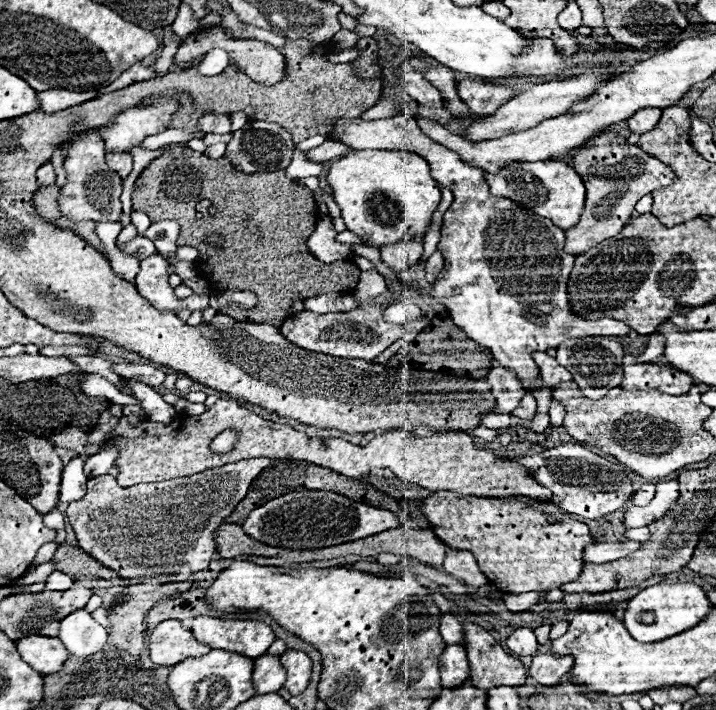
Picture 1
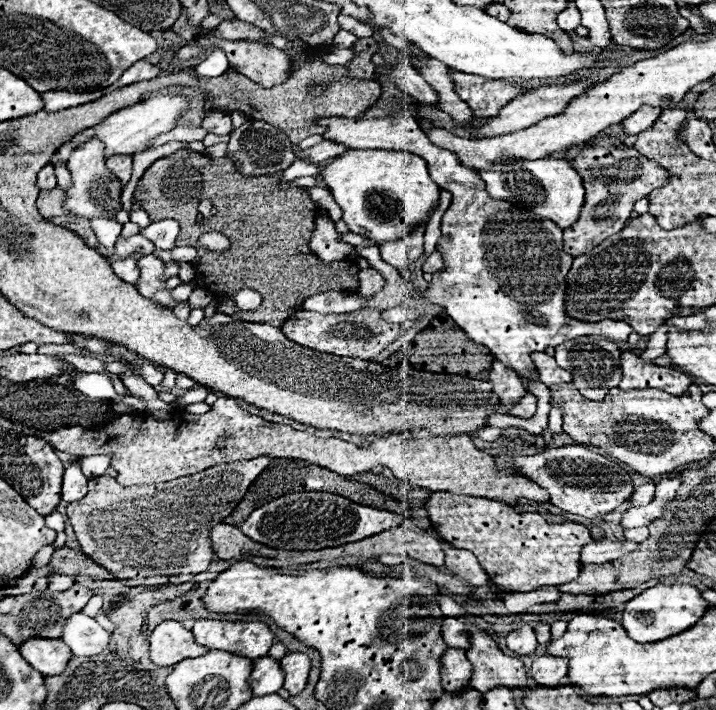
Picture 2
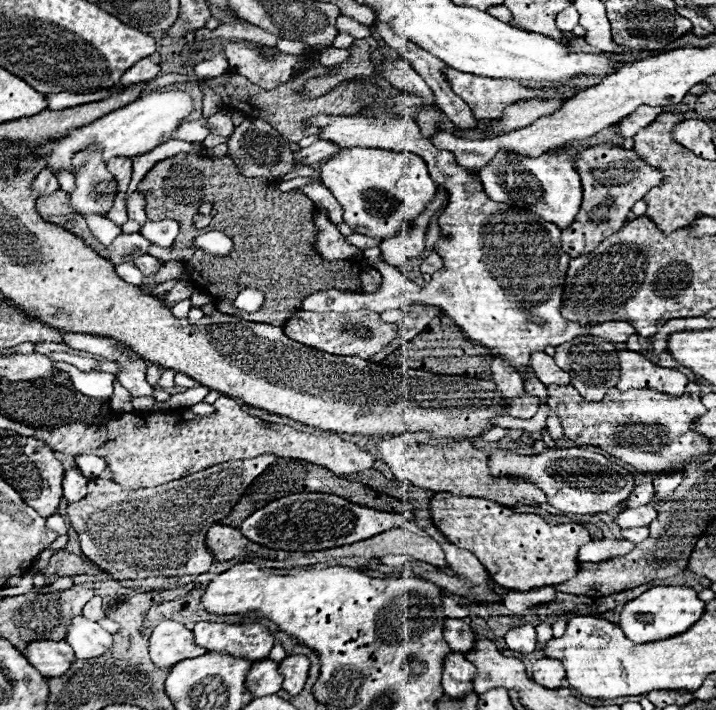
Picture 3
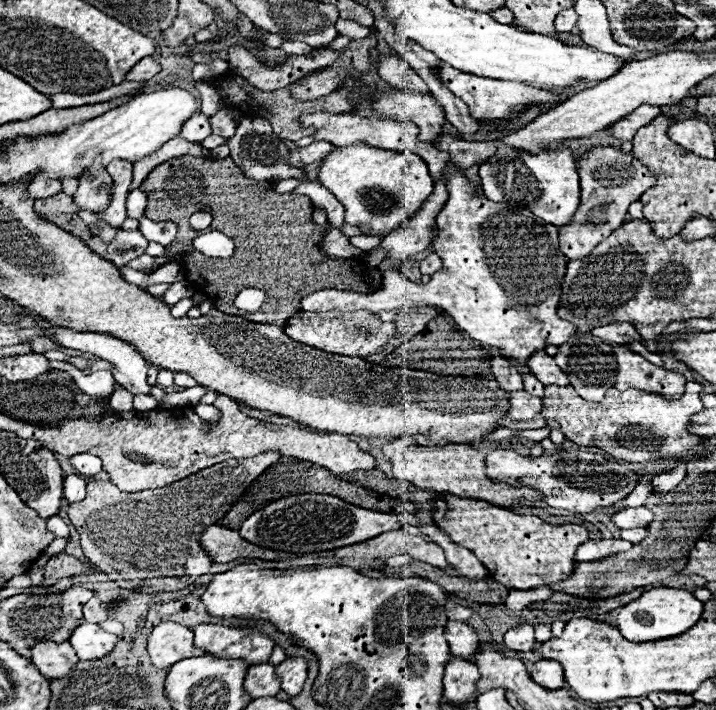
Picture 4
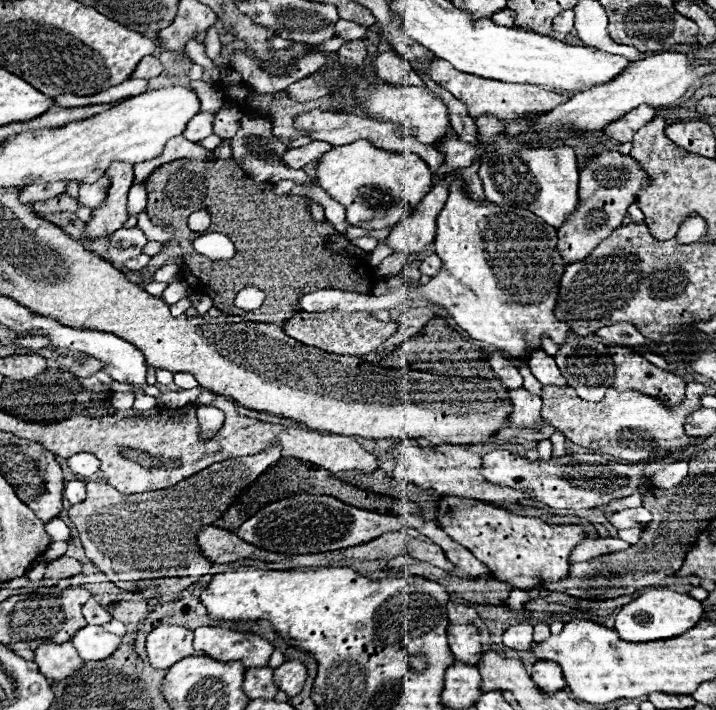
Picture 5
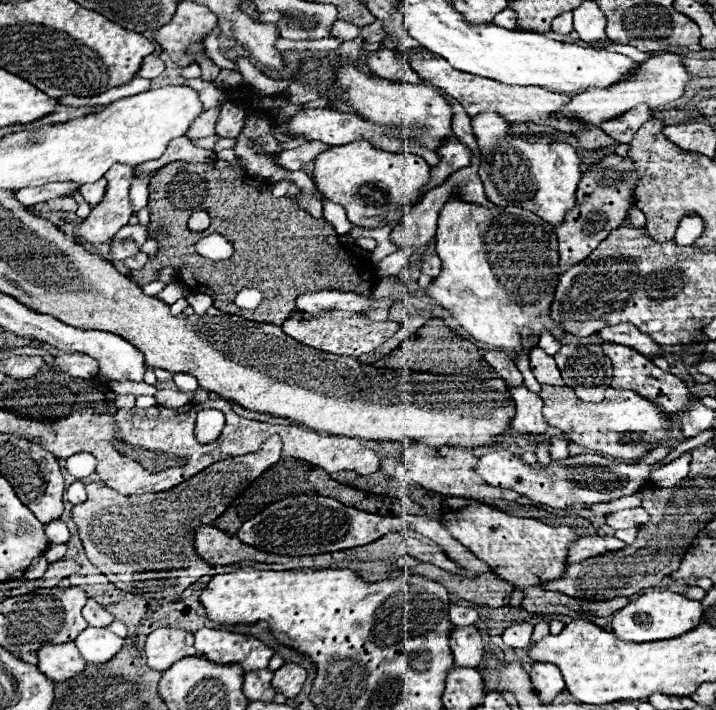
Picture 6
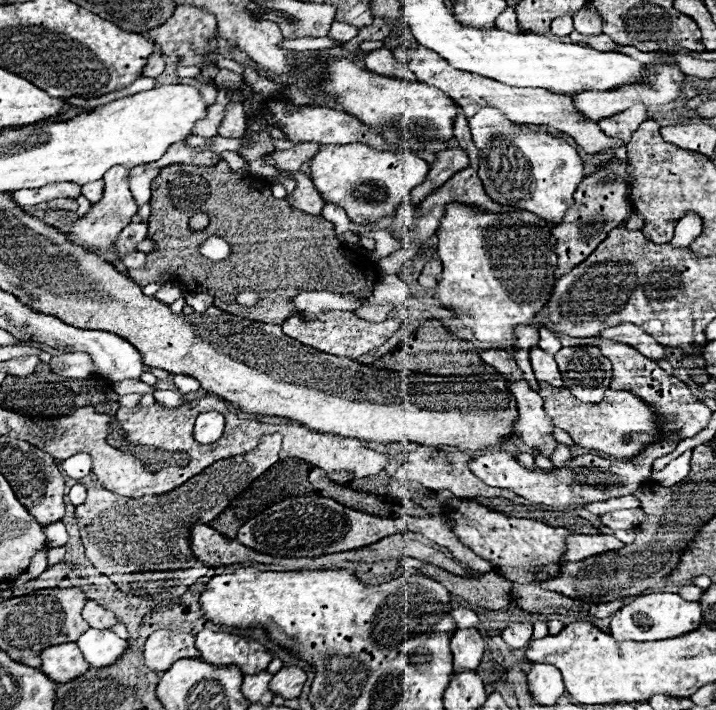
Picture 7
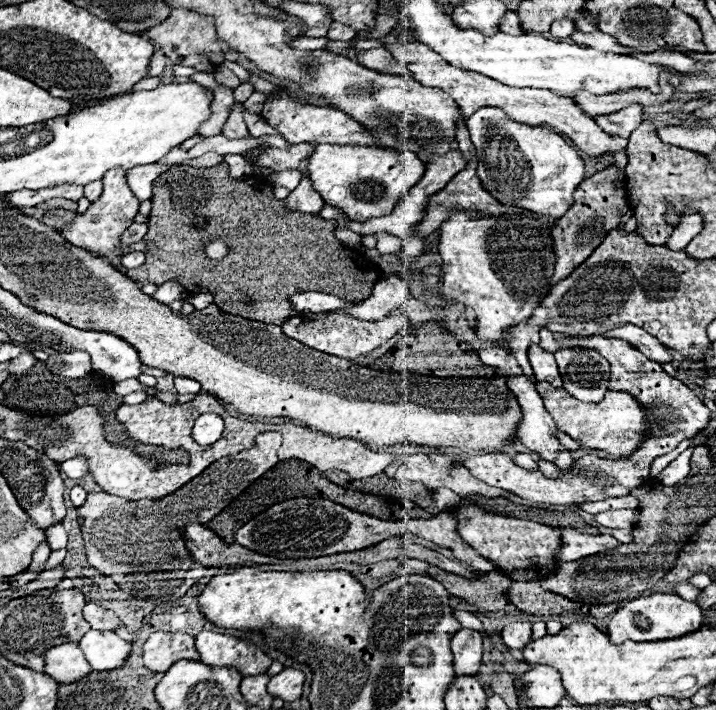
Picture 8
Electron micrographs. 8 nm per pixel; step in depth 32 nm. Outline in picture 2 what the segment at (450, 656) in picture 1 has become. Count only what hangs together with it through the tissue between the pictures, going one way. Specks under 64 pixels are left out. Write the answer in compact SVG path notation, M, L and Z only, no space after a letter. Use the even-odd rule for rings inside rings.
M448 648L442 656L442 686L448 692L464 690L472 676L472 664L460 648Z

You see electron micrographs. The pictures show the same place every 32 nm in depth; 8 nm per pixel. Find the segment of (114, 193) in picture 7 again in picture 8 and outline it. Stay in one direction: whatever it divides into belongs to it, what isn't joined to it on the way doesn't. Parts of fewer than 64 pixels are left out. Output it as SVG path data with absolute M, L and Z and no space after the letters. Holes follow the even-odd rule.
M112 168L110 172L106 172L104 176L104 192L102 196L90 204L90 208L76 216L72 220L72 224L68 224L64 230L60 230L64 234L64 238L68 242L72 242L74 246L80 246L96 256L106 256L106 254L116 254L123 256L133 251L147 250L147 242L143 241L143 245L134 245L132 247L121 247L120 236L122 232L134 222L134 216L138 214L138 200L134 198L134 194L130 192L128 184L126 184L126 170L122 168Z

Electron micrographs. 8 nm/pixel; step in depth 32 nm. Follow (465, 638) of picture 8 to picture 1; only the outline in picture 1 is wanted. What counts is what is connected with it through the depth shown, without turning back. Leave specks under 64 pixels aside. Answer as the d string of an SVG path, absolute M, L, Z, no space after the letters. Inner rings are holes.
M440 614L440 636L446 644L464 644L460 618L454 614Z

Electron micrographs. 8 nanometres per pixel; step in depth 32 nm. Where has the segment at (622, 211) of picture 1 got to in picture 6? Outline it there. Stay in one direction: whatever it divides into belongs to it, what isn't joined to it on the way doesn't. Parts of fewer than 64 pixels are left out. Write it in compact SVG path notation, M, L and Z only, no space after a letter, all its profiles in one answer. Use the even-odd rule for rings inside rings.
M616 152L606 154L602 160L592 164L590 170L582 174L576 192L576 206L566 214L564 224L560 224L554 232L558 236L558 252L560 252L560 272L566 272L572 264L582 262L590 256L590 252L606 240L606 236L622 226L628 216L628 208L634 202L634 190L638 188L638 172L630 158L622 158Z

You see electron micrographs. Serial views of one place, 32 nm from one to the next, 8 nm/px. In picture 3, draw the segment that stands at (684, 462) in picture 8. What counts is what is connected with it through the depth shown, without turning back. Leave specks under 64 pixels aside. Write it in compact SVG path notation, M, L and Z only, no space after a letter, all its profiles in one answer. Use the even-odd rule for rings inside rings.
M682 470L674 472L674 474L662 474L654 480L654 490L656 490L656 496L660 500L664 500L666 496L672 496L672 492L678 488L678 484L682 482Z

